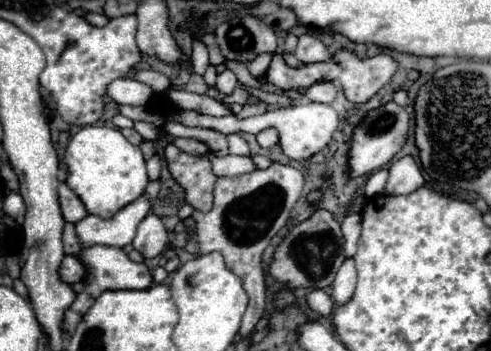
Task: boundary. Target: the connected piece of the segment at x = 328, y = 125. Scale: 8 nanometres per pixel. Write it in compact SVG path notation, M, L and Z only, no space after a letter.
M305 103L305 105L289 105L289 107L281 107L257 117L249 117L249 119L239 119L235 115L227 115L227 117L209 117L209 115L201 115L197 111L177 111L171 115L173 121L179 121L187 127L205 127L205 129L215 129L223 135L231 135L231 133L259 133L265 127L275 127L279 131L279 145L283 149L283 153L289 159L311 159L315 153L319 153L321 149L327 147L327 143L331 141L337 125L339 125L339 117L335 113L335 109L331 105L325 103Z

